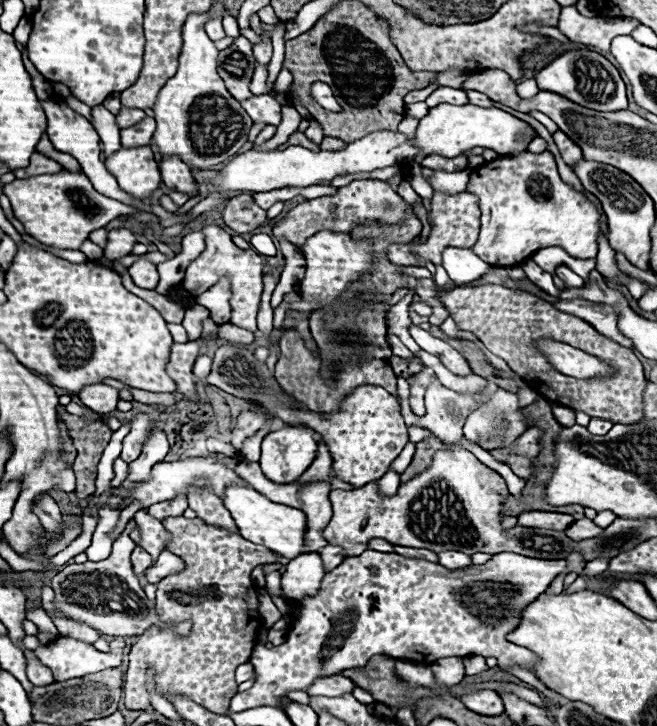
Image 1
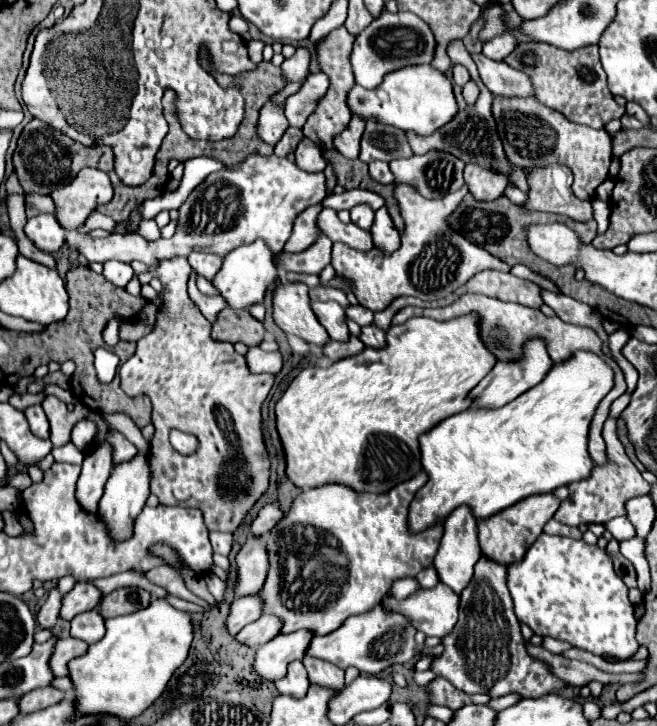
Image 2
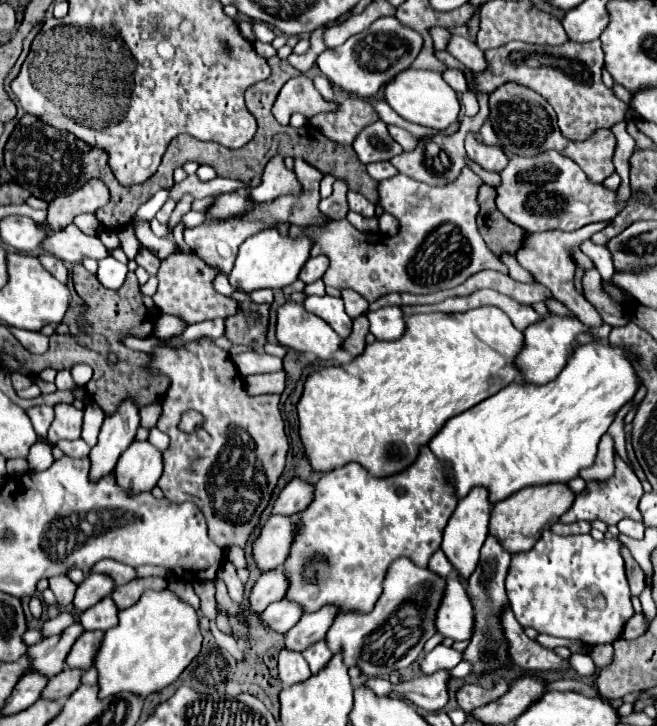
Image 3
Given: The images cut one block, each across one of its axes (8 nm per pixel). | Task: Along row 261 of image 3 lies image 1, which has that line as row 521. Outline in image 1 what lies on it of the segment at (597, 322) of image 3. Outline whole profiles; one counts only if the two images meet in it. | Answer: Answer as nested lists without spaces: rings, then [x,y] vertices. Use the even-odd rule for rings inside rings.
[[[524,512],[518,516],[518,526],[524,528],[545,528],[564,530],[574,522],[570,514],[558,512]]]

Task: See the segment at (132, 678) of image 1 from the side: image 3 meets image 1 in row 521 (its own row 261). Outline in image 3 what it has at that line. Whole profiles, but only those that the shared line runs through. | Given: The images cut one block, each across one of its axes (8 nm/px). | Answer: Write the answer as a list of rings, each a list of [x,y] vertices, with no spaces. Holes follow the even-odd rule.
[[[174,254],[174,256],[166,258],[158,270],[158,287],[152,300],[154,300],[154,304],[164,304],[166,314],[180,316],[188,324],[212,320],[212,318],[228,318],[236,312],[236,302],[228,296],[218,294],[212,288],[212,278],[218,274],[220,274],[218,270],[212,270],[210,266],[206,266],[194,254],[192,256]]]

